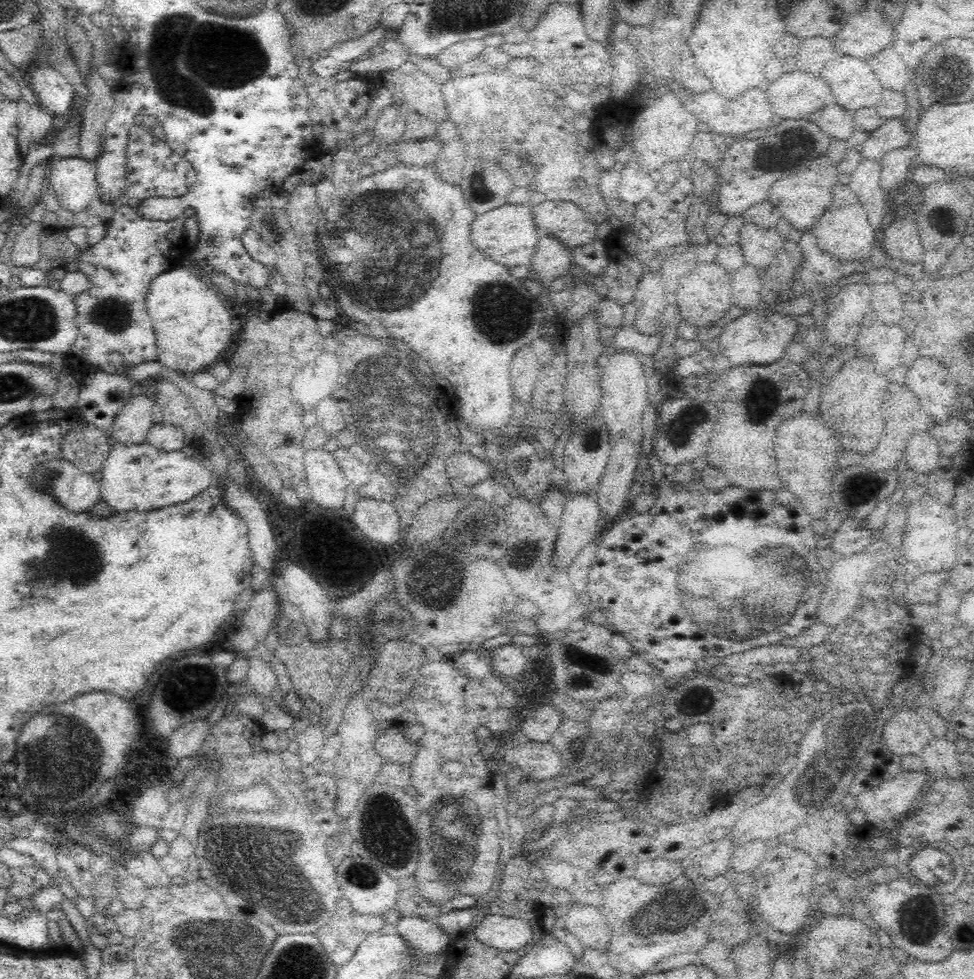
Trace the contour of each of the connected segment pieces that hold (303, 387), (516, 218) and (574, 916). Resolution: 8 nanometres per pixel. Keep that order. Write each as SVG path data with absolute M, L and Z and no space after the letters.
M324 352L304 367L305 373L300 370L295 374L291 380L291 393L303 412L314 410L322 399L334 395L341 369L339 364L335 353Z
M533 202L524 204L504 204L500 208L478 216L472 224L472 244L488 258L504 266L530 265L539 240L538 227L532 213Z
M572 904L565 915L567 932L583 947L605 953L610 942L610 927L600 907L590 904Z

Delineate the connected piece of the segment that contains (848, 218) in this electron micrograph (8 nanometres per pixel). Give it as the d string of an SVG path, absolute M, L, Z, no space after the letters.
M842 186L840 192L834 192L834 204L818 218L818 224L812 228L814 236L818 236L818 248L826 248L832 256L840 260L866 260L870 258L874 230L870 226L868 216L863 204L858 201L856 194Z

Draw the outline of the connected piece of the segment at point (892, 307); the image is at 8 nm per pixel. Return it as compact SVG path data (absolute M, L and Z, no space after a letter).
M872 284L872 310L884 324L896 324L904 316L904 302L900 285L894 284Z

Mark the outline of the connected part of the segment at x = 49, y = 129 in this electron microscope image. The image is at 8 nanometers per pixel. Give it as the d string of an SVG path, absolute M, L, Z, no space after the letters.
M22 99L17 102L18 126L18 151L25 158L28 147L32 142L40 143L45 138L51 137L55 132L53 122L54 115L46 110L41 104L30 104Z

